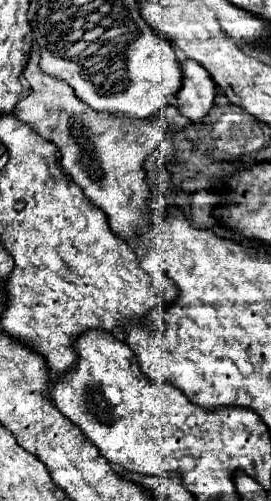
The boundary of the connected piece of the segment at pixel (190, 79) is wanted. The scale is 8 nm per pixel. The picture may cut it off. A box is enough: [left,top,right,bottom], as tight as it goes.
[177,60,215,122]

